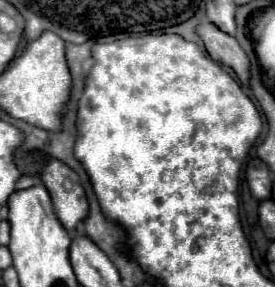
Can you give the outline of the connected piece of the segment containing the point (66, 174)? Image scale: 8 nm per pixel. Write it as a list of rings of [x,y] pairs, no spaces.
[[[51,159],[39,177],[51,193],[57,219],[67,231],[73,231],[77,223],[87,217],[87,197],[85,191],[81,193],[81,181],[77,173],[65,163]]]

